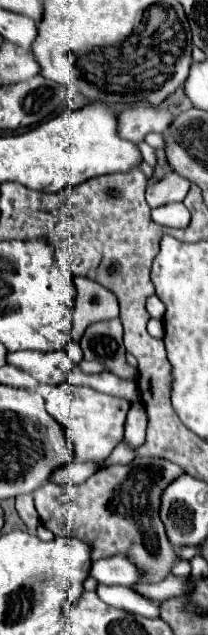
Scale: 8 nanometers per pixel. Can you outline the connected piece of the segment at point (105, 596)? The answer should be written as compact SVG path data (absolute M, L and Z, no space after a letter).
M98 585L98 597L108 603L110 607L122 609L122 611L132 611L136 615L144 617L160 617L160 607L162 603L152 601L144 595L138 595L132 587L122 587L122 585Z

